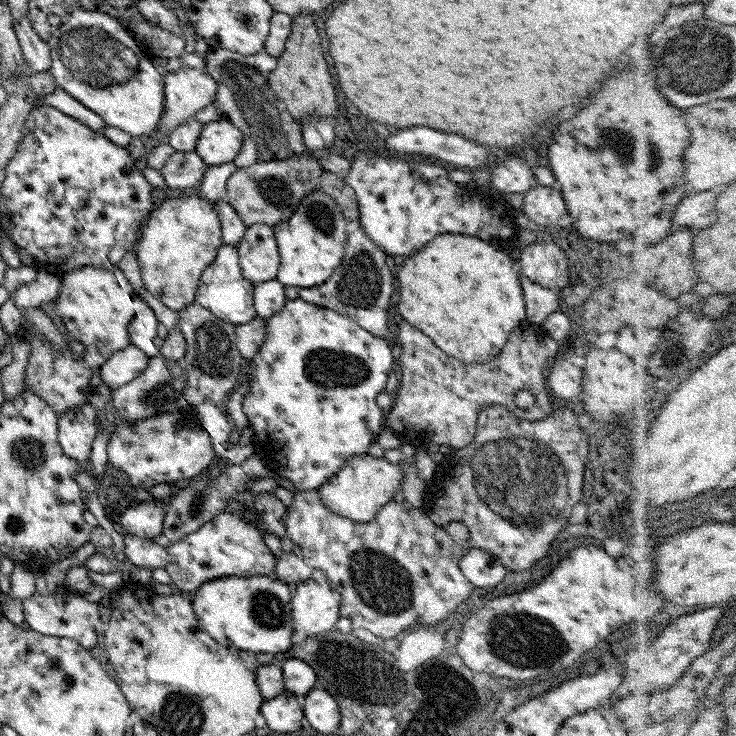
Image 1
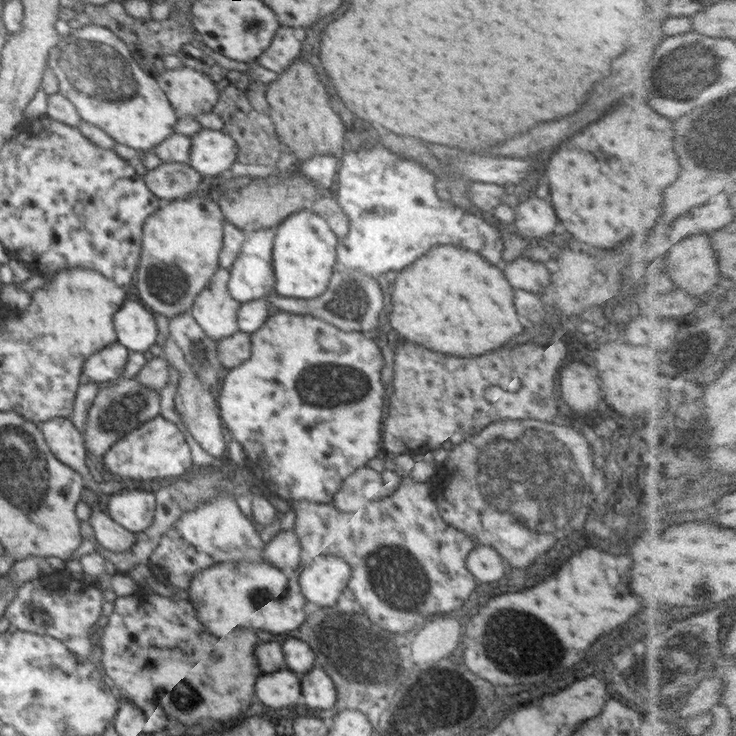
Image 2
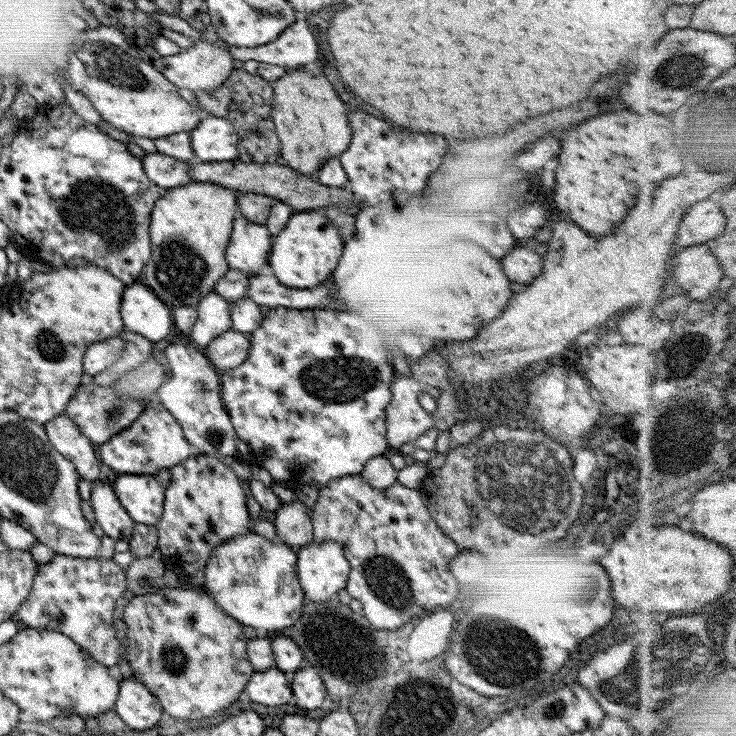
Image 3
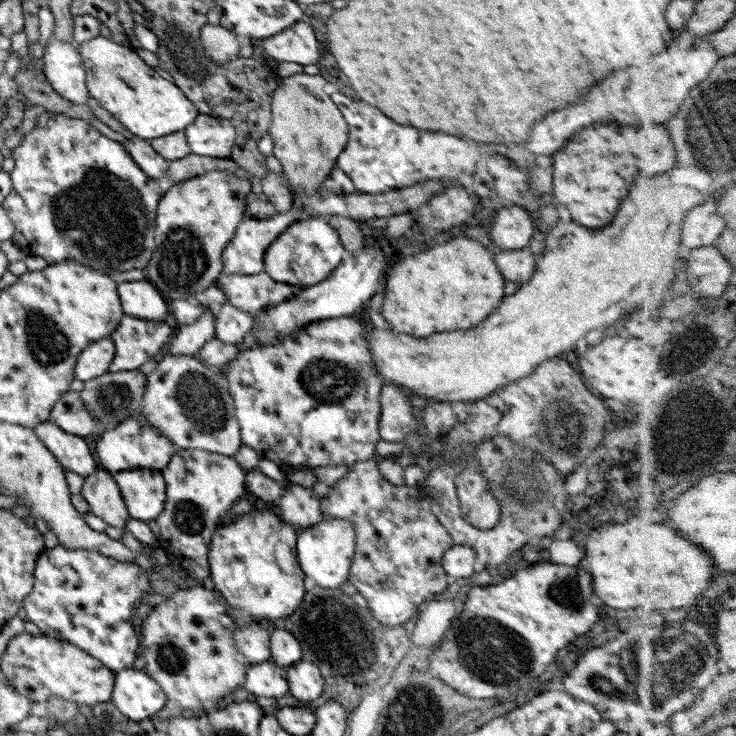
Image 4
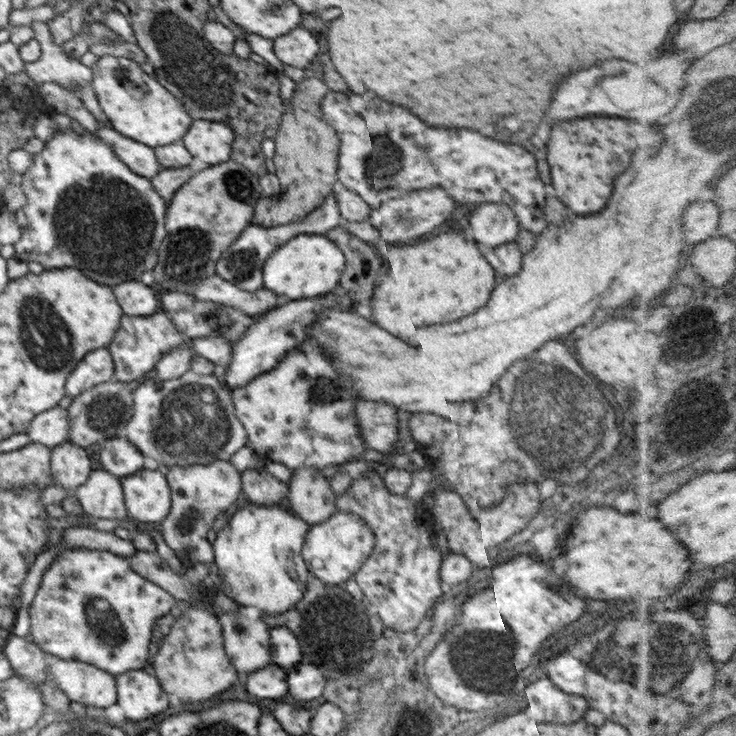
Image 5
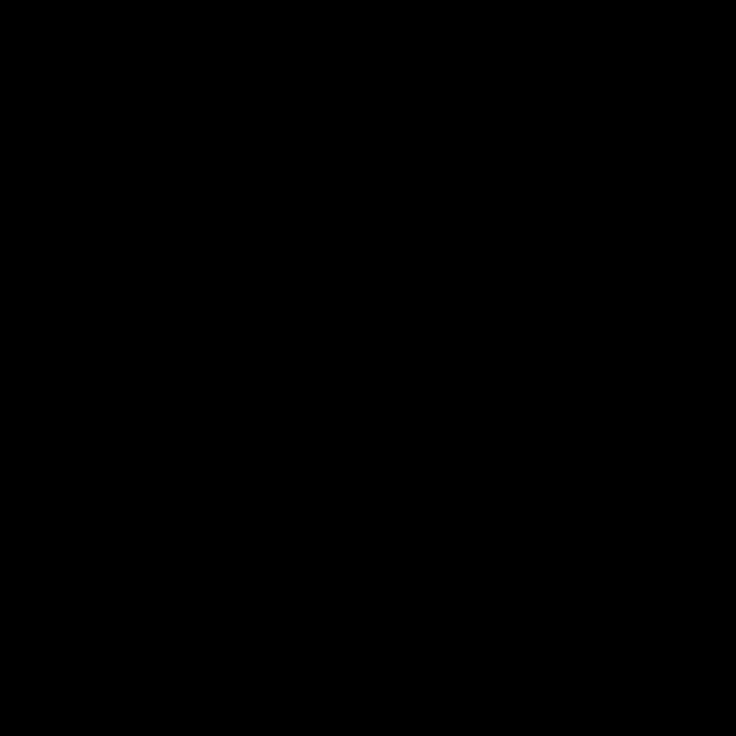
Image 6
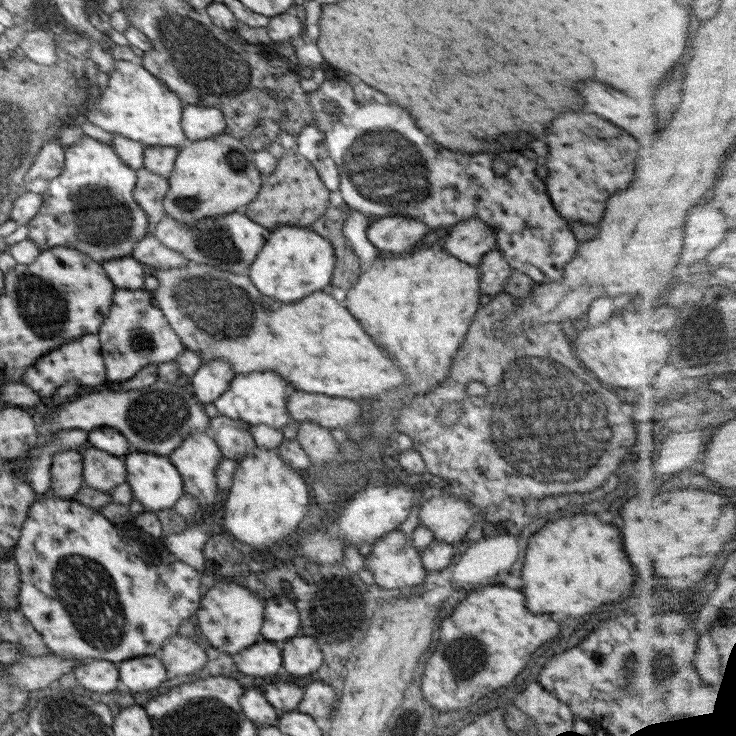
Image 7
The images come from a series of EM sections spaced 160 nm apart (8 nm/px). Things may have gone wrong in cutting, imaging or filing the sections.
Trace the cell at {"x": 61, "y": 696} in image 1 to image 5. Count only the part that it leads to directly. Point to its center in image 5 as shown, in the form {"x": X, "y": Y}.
{"x": 86, "y": 685}

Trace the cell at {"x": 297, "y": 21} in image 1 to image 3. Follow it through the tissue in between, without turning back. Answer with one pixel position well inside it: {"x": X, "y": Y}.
{"x": 312, "y": 125}

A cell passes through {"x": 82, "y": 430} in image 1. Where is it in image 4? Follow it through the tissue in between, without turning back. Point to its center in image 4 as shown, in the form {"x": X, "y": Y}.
{"x": 71, "y": 451}

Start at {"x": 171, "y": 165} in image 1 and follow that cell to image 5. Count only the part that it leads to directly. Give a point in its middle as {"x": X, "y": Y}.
{"x": 142, "y": 159}

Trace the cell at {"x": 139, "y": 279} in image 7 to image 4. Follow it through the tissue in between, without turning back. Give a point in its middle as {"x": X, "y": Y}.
{"x": 141, "y": 300}

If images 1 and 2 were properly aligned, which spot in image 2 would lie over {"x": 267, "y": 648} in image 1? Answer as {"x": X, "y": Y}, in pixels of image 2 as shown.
{"x": 269, "y": 634}

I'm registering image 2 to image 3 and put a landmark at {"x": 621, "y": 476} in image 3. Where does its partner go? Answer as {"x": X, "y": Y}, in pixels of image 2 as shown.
{"x": 628, "y": 469}

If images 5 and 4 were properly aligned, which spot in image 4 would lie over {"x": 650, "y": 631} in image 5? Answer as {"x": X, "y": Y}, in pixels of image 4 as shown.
{"x": 652, "y": 640}

